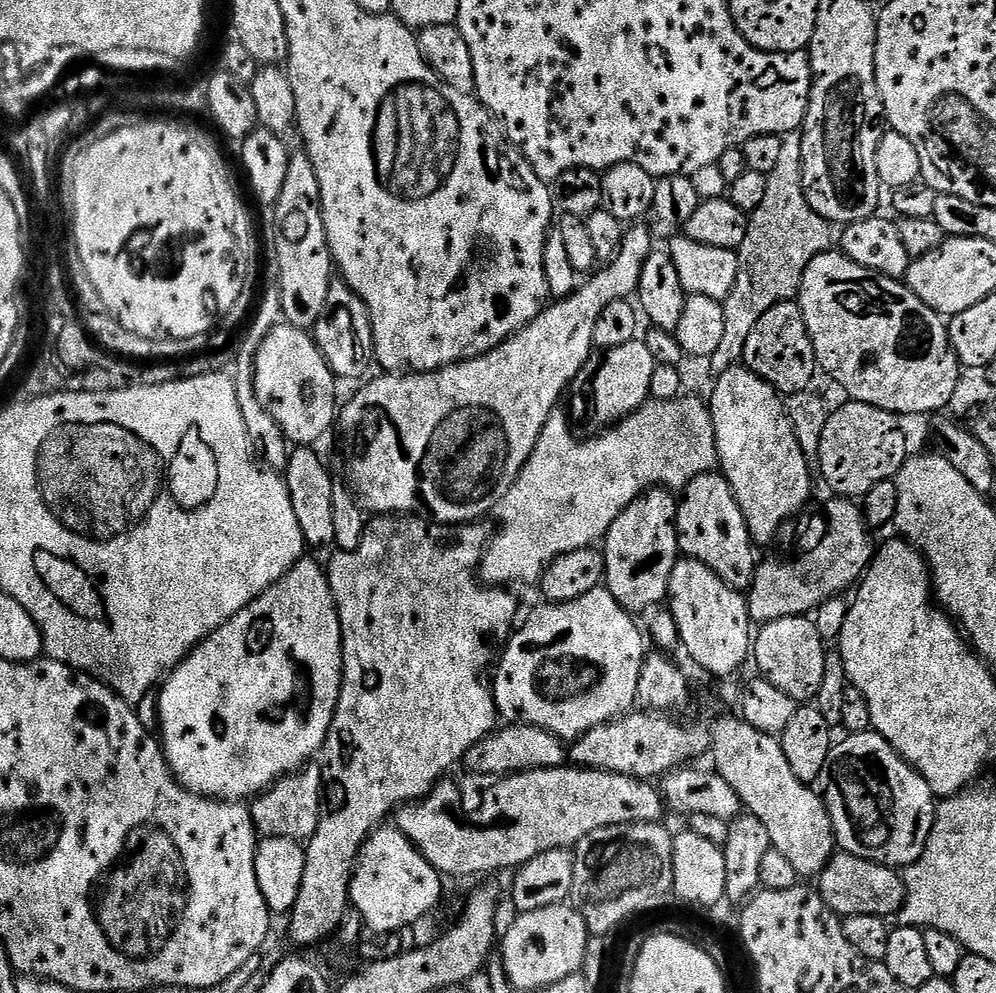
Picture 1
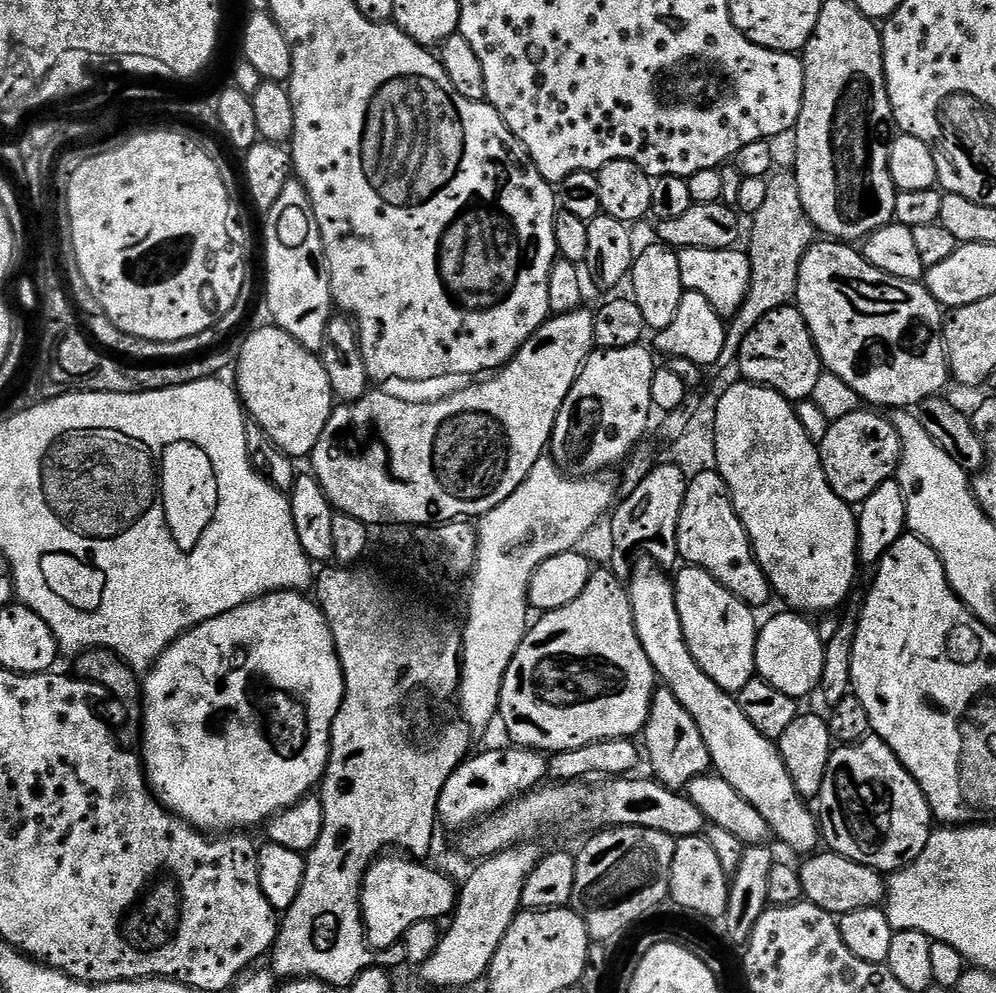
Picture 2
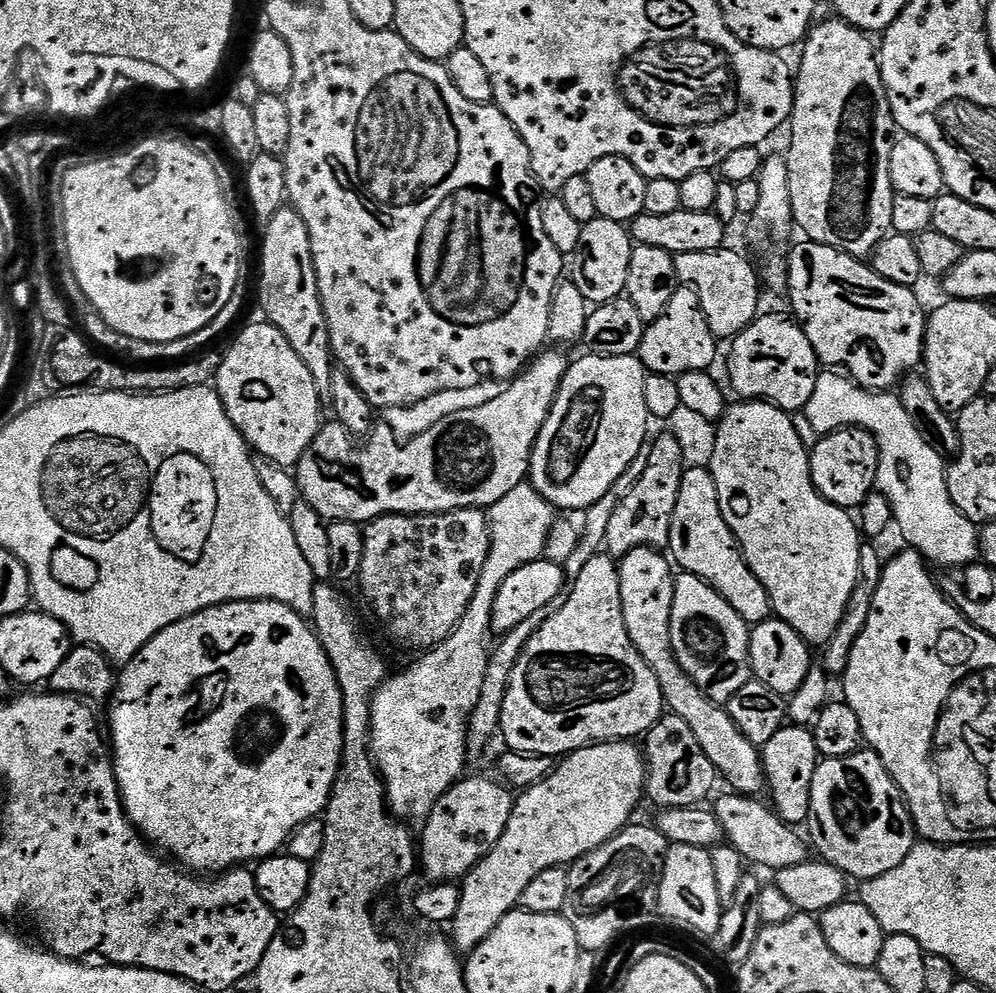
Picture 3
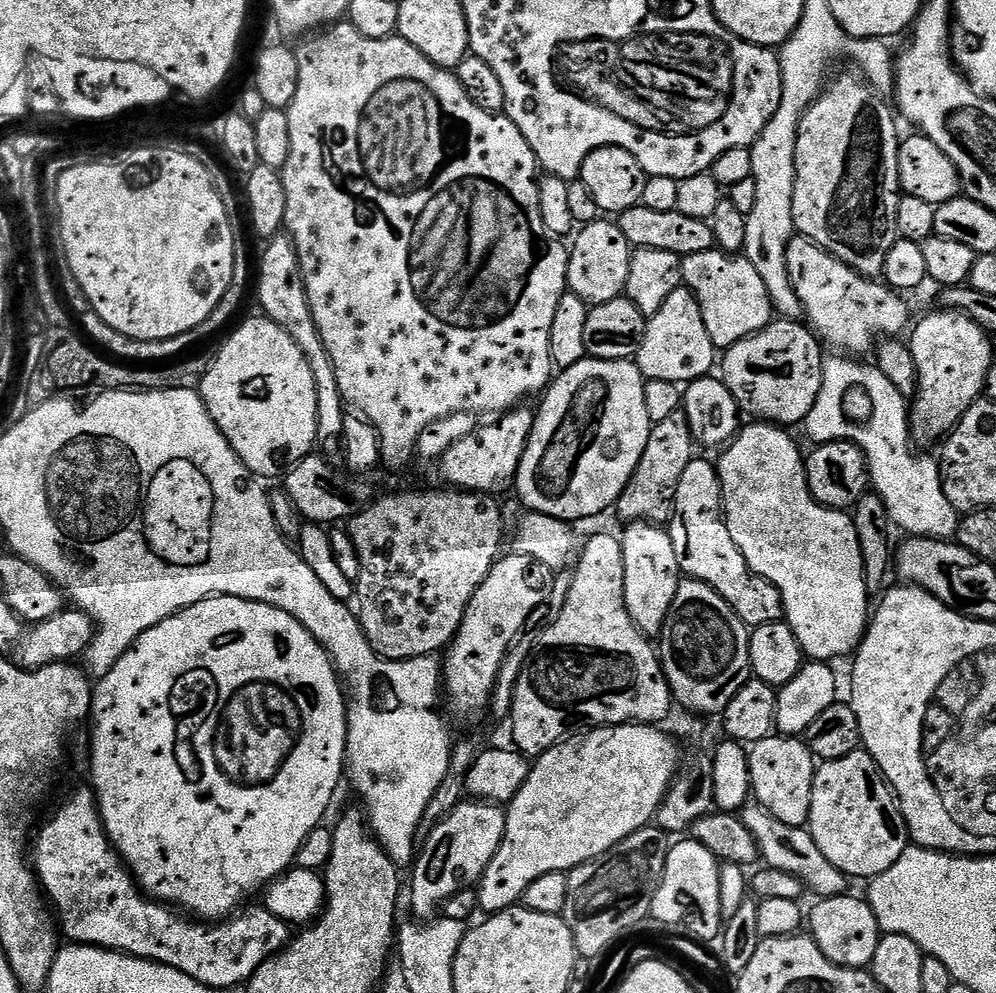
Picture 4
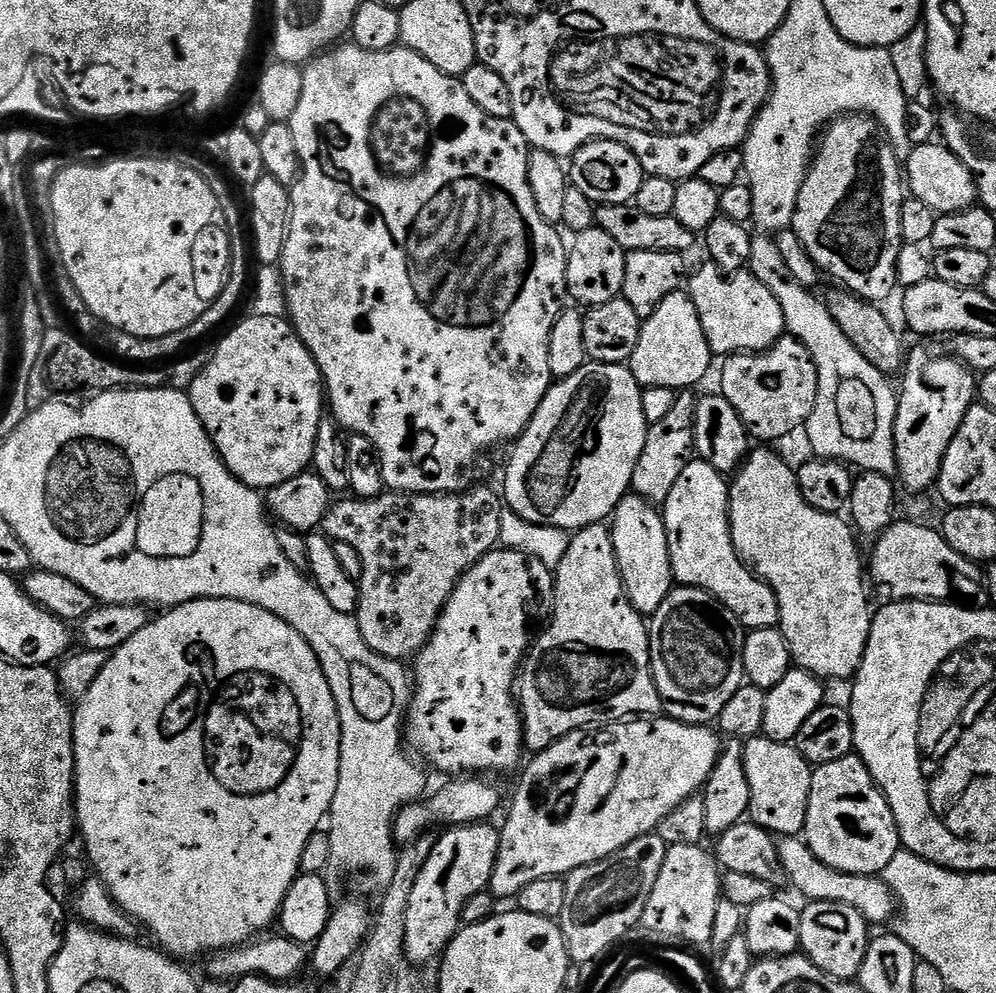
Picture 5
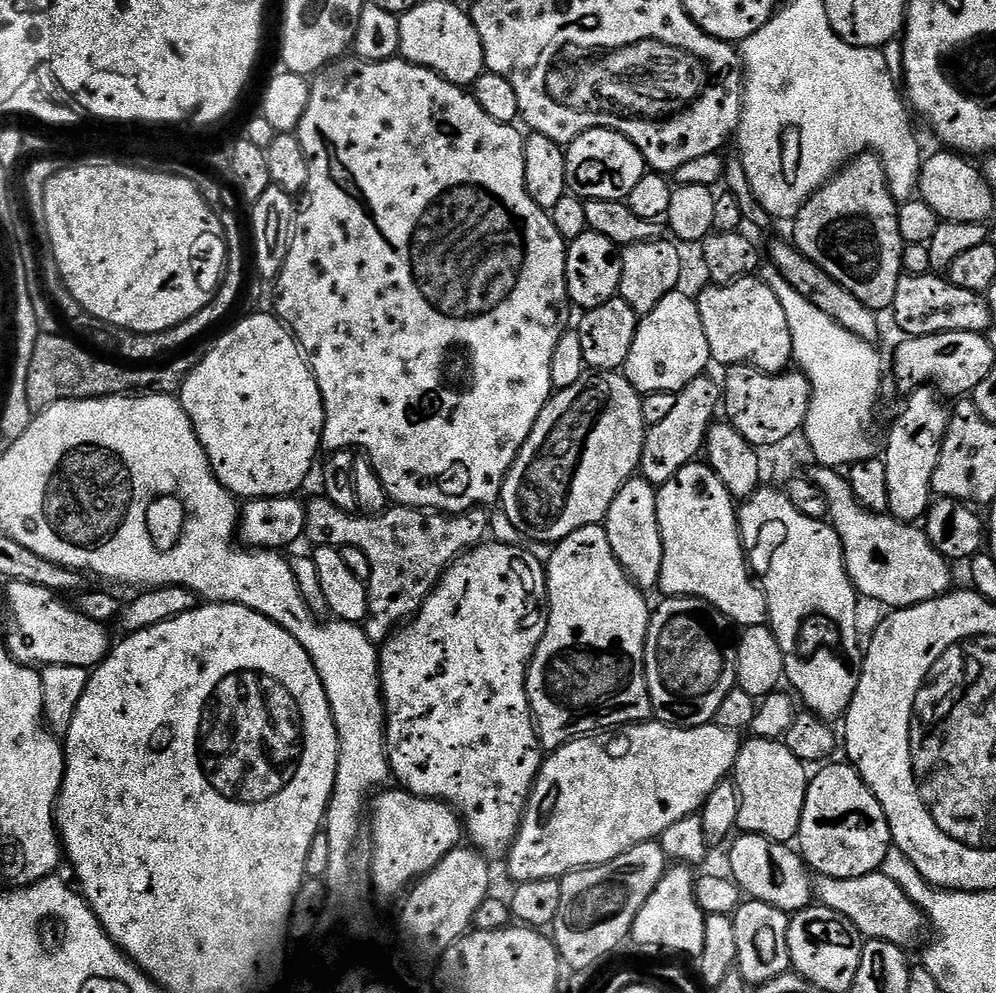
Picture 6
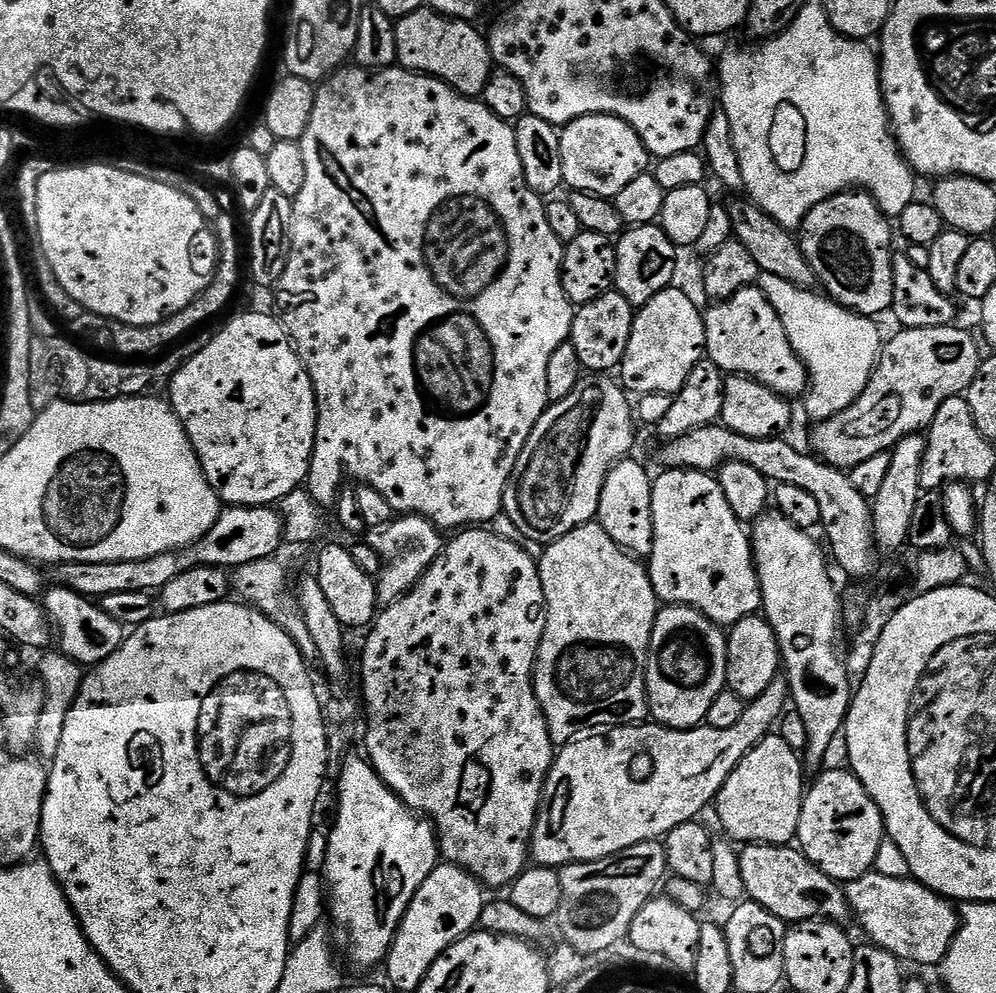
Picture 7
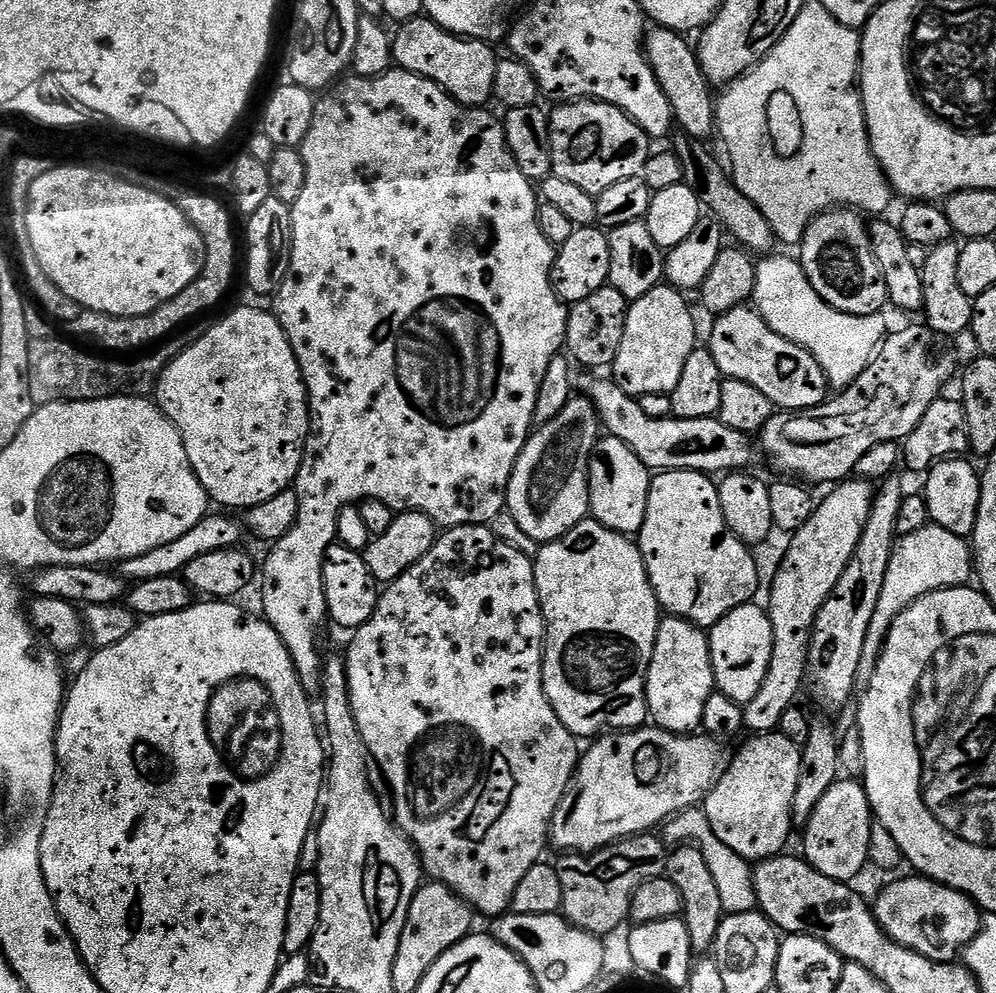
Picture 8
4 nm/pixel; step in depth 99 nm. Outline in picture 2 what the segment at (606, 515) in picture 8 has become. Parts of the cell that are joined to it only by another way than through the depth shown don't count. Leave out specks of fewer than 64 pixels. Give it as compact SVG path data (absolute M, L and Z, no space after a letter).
M640 562L633 567L626 584L636 633L659 683L668 688L670 694L682 702L682 710L694 718L702 734L702 742L706 742L706 750L710 750L715 775L730 782L740 797L750 802L762 818L766 818L773 837L777 836L786 847L796 852L811 853L817 847L816 840L818 844L818 820L813 809L811 812L804 798L796 793L784 759L780 757L779 747L765 738L746 714L742 714L735 695L723 692L718 682L714 682L714 678L707 676L698 662L694 662L694 654L690 654L682 634L682 618L678 618L673 581L664 576L667 576L665 571L657 565Z

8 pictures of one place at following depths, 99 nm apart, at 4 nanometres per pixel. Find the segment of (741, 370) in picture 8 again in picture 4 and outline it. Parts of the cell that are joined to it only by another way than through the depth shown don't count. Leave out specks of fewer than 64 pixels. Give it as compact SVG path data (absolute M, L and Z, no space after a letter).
M713 250L685 256L680 261L680 274L683 287L688 288L694 298L698 298L702 322L706 322L706 331L710 333L716 349L734 346L772 323L774 309L770 294L758 270L754 270L754 266L750 266L743 255Z

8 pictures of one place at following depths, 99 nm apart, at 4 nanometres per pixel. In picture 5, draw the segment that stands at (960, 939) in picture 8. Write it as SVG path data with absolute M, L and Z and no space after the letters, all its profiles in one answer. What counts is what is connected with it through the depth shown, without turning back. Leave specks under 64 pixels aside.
M785 836L776 840L781 873L805 896L805 901L838 902L858 910L869 926L887 925L894 916L894 897L880 876L846 874L826 866L808 849L807 840L800 836Z

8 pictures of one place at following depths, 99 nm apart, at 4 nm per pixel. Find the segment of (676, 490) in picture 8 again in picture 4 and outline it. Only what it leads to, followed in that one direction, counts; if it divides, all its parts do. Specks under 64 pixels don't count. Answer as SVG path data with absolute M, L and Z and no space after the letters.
M694 458L690 466L686 466L682 482L678 482L670 531L681 573L685 577L709 584L749 629L778 624L784 620L784 603L779 590L752 573L746 558L742 558L738 546L734 546L734 538L730 538L728 523L724 521L722 511L720 473L713 461L711 464L708 460Z

